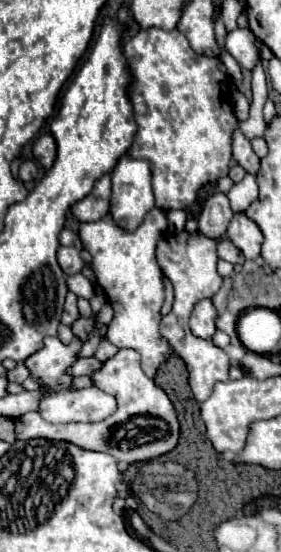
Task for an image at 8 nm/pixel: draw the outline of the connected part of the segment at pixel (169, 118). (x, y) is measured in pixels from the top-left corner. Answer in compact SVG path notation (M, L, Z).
M161 28L139 30L125 42L123 50L135 78L129 96L139 126L129 156L151 162L157 206L185 210L195 202L203 184L217 182L229 170L231 134L239 122L223 84L229 82L227 74L219 70L219 58L195 54L177 28L169 32Z

